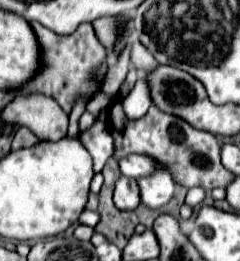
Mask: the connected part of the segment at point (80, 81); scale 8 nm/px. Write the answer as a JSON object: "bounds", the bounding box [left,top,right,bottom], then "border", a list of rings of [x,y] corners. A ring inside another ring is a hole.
{"bounds":[24,22,106,112],"border":[[[34,22],[32,28],[36,28],[36,36],[42,48],[42,70],[40,76],[30,82],[30,88],[26,86],[24,90],[30,94],[50,96],[62,106],[64,112],[70,112],[78,100],[88,100],[94,96],[98,88],[94,70],[106,62],[106,50],[100,46],[92,24],[80,24],[78,30],[68,36],[60,36],[46,26],[40,26],[38,22]]]}

